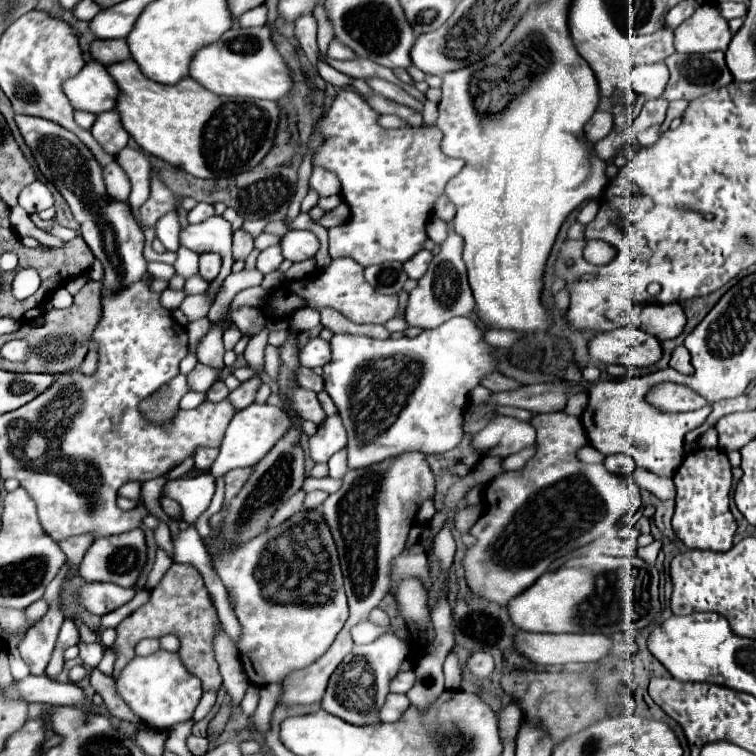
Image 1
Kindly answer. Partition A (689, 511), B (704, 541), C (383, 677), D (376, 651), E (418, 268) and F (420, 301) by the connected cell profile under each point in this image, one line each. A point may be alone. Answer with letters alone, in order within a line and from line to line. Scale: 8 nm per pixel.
A B
C D
E
F

